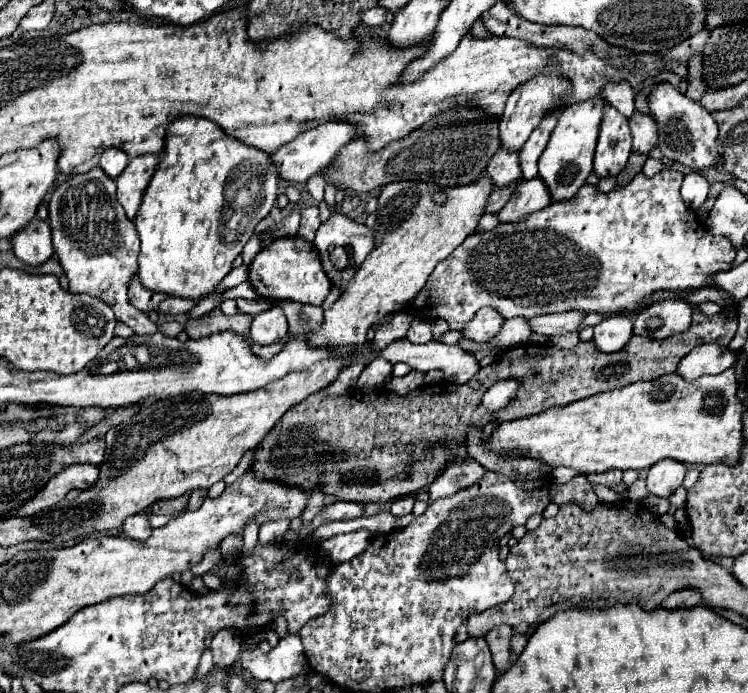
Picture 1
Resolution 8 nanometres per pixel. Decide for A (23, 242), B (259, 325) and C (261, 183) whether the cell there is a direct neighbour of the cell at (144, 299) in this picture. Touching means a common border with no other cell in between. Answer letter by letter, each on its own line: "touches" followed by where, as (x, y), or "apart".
A: apart
B: apart
C: touches (148, 289)

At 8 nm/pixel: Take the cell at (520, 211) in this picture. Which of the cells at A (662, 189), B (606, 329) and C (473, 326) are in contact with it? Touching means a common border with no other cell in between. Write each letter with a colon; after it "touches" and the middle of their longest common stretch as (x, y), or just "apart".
A: touches (526, 215)
B: apart
C: apart

